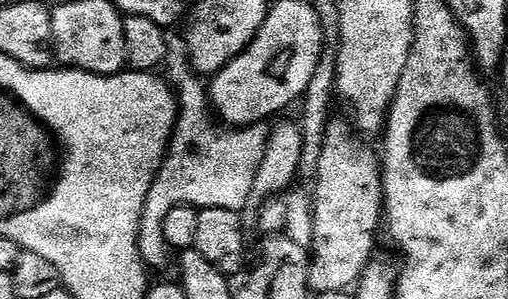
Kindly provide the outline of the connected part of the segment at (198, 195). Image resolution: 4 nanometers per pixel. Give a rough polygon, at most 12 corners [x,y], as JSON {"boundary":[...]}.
{"boundary":[[169,31],[162,72],[178,97],[146,194],[145,268],[170,249],[172,208],[247,209],[269,134],[212,125],[209,89]]}

